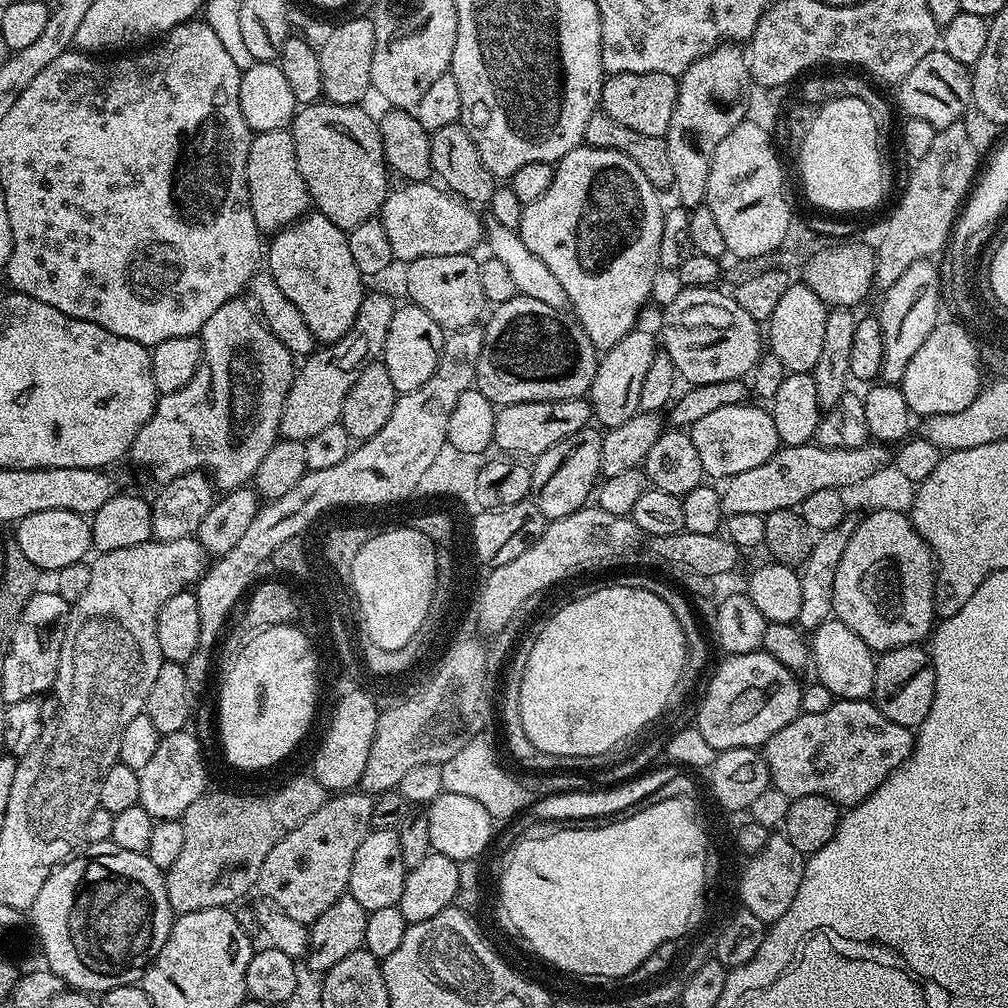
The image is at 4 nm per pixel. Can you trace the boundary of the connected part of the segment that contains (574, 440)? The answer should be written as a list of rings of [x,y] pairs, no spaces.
[[[589,426],[578,430],[578,434],[570,434],[570,438],[562,438],[562,442],[550,446],[550,450],[535,457],[531,465],[530,499],[536,503],[538,510],[542,510],[545,521],[566,518],[589,503],[601,479],[600,451],[603,441],[603,435],[595,427]]]

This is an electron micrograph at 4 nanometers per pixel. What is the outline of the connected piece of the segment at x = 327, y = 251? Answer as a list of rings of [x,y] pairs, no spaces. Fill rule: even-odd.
[[[312,210],[289,228],[275,233],[271,240],[272,245],[266,248],[266,270],[278,282],[278,290],[298,306],[317,342],[327,346],[341,340],[346,330],[354,326],[366,295],[366,280],[358,266],[354,266],[348,232],[334,226],[321,212]]]

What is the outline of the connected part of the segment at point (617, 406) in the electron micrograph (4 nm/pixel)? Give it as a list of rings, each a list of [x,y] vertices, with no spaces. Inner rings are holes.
[[[633,328],[630,334],[626,334],[626,338],[622,338],[622,342],[607,349],[599,357],[587,399],[591,403],[595,423],[601,429],[622,426],[622,422],[630,422],[630,418],[634,418],[640,411],[638,398],[642,395],[642,381],[646,379],[650,362],[654,362],[658,351],[657,337],[653,333],[651,336],[650,333],[643,332],[642,328]]]

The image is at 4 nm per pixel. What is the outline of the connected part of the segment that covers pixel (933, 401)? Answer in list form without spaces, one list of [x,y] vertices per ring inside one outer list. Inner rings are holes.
[[[959,322],[953,324],[937,323],[935,330],[922,342],[921,348],[910,358],[910,366],[906,366],[906,374],[900,379],[898,387],[902,394],[906,394],[906,406],[910,406],[913,417],[923,418],[934,414],[958,414],[958,410],[966,410],[974,398],[978,398],[982,391],[980,384],[980,368],[982,361],[971,334]]]

